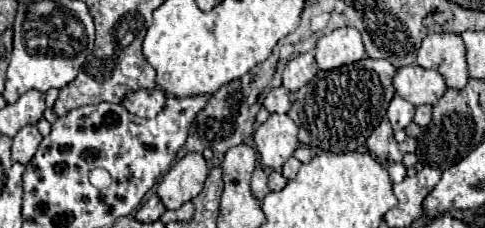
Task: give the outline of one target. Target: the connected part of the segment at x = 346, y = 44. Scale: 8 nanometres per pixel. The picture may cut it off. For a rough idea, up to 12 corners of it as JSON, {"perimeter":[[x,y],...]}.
{"perimeter":[[355,27],[335,29],[315,45],[323,71],[363,59]]}

